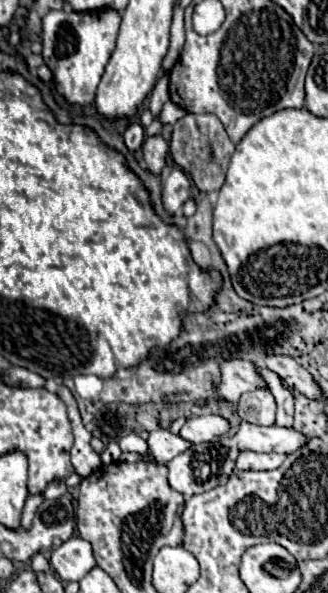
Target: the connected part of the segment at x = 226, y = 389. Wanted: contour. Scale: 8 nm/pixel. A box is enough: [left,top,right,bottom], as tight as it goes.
[221,361,267,403]

